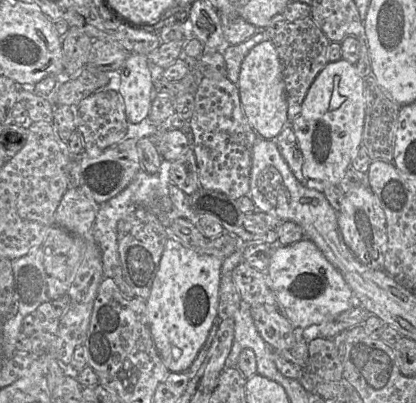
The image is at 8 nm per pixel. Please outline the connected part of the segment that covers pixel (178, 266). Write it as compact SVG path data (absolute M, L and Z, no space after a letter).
M171 236L166 242L150 295L145 302L152 339L159 356L170 372L186 372L209 336L218 315L222 264L223 259L198 253Z

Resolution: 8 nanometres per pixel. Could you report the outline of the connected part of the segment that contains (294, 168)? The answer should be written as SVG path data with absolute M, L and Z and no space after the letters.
M286 122L282 131L276 137L275 142L279 151L288 164L295 178L310 189L322 192L325 186L332 185L328 182L320 182L316 179L306 177L302 172L303 154L292 129L292 123Z

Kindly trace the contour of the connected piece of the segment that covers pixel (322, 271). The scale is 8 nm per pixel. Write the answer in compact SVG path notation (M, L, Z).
M308 237L290 245L275 245L267 273L277 308L296 329L322 325L356 304L343 275Z

